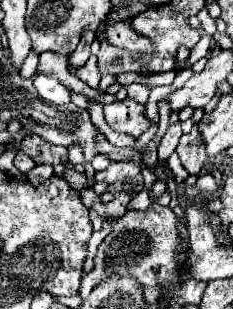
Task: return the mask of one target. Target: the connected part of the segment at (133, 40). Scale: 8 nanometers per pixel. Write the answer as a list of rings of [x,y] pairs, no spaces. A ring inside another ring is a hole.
[[[130,19],[126,21],[116,21],[114,25],[108,25],[100,31],[98,39],[108,39],[114,47],[128,49],[128,51],[148,51],[152,49],[152,41],[148,37],[138,35],[130,27]]]

